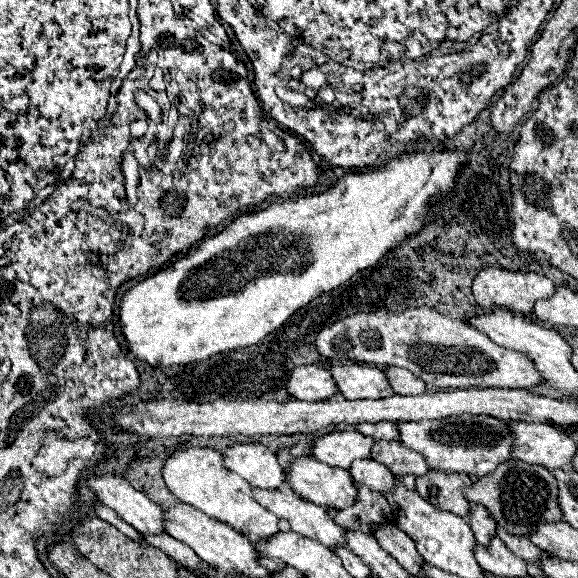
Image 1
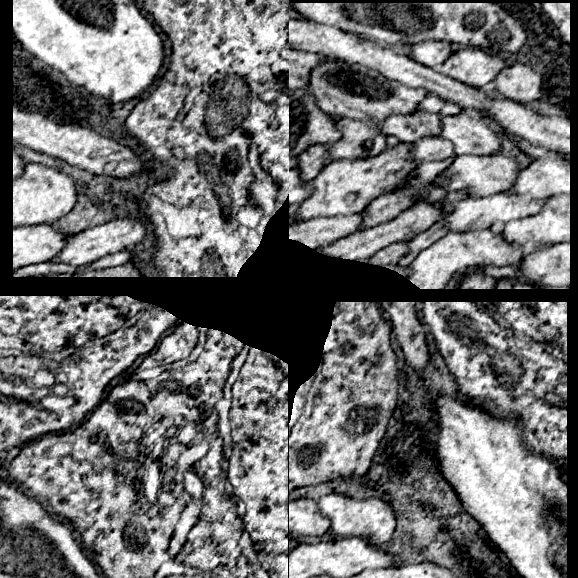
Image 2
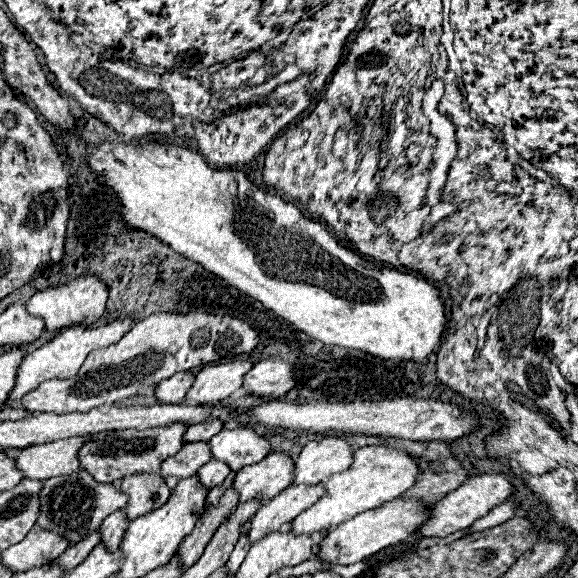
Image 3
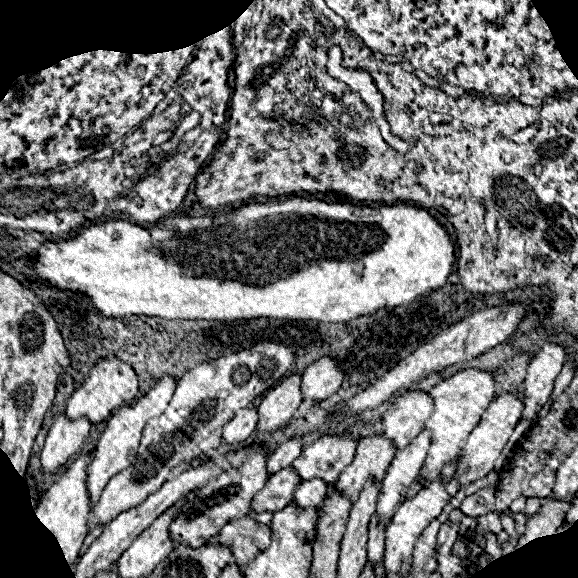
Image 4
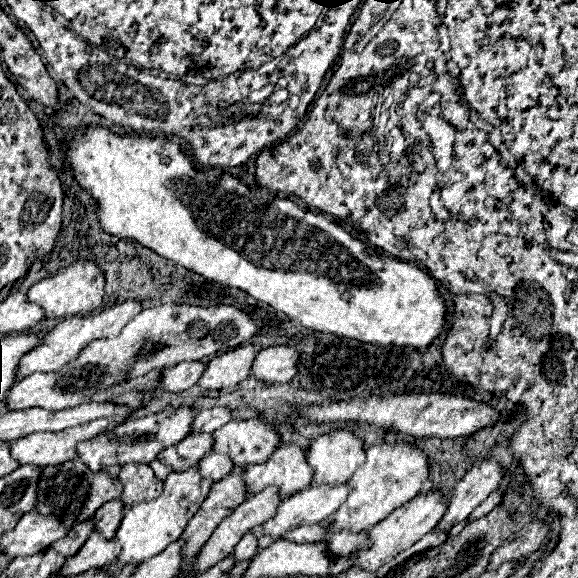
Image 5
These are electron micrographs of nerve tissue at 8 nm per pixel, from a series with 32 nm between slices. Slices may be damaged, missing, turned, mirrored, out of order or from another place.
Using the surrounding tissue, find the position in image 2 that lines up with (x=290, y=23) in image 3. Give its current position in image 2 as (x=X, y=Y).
(x=75, y=345)

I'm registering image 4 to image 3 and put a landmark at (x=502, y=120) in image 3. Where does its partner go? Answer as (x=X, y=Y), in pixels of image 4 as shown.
(x=402, y=46)

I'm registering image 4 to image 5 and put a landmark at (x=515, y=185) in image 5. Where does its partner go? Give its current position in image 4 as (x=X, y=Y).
(x=445, y=97)

